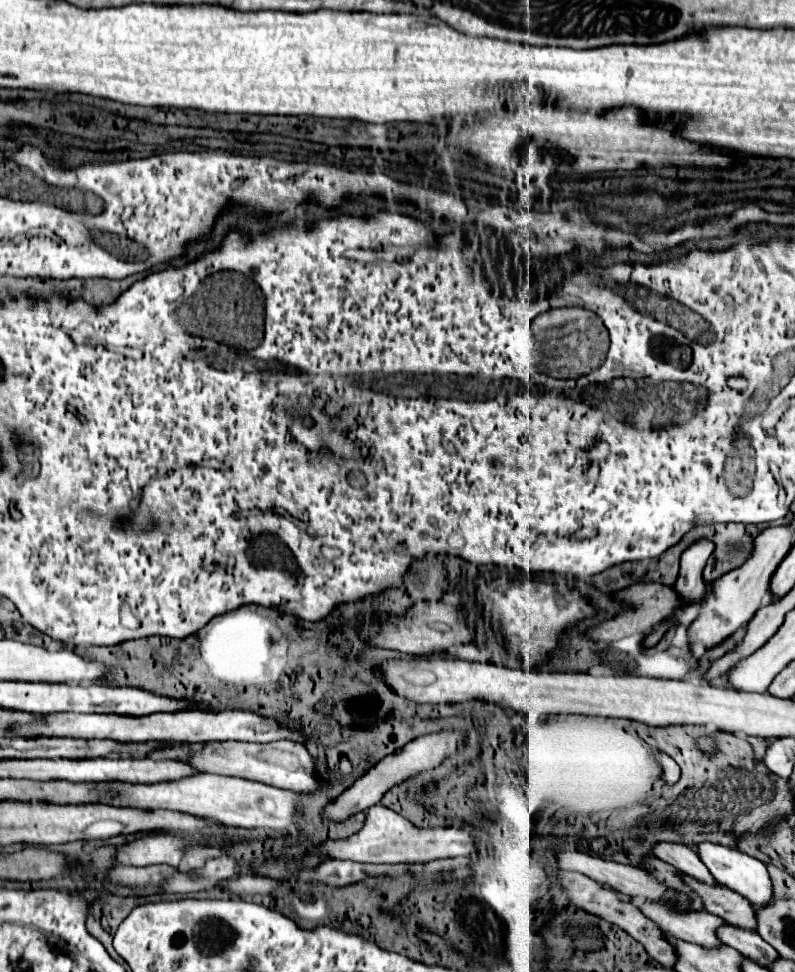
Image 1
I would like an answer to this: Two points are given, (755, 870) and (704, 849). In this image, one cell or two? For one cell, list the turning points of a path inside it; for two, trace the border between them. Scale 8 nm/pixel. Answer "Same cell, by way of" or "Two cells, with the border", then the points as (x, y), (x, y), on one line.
Same cell, by way of (730, 862)

